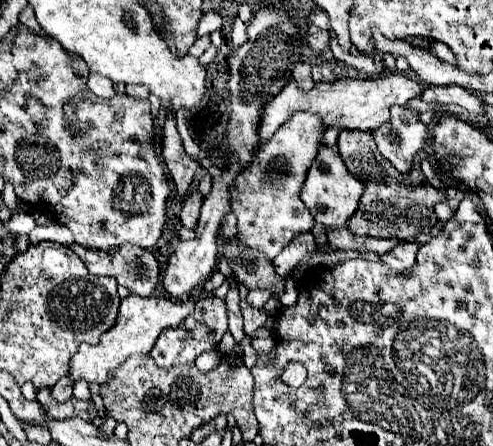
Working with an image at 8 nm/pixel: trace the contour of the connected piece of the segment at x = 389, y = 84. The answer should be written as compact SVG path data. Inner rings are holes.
M383 73L377 77L347 77L347 79L337 79L337 81L319 81L311 91L301 91L291 81L279 95L275 95L269 105L263 111L261 117L261 127L259 127L259 143L265 139L271 139L273 131L281 127L289 119L293 111L305 109L309 113L319 113L325 121L325 125L337 125L339 129L361 129L369 131L375 129L391 119L389 109L393 105L407 105L411 99L421 95L425 85L421 81L415 81L411 77L399 75L399 73Z

